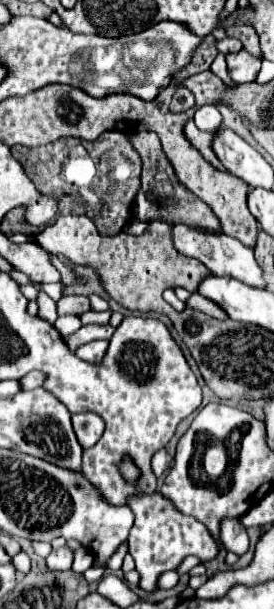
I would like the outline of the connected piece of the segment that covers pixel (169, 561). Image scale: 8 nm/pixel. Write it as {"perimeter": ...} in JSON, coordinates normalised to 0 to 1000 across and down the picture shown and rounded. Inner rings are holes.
{"perimeter":[[[588,806],[558,810],[500,810],[464,819],[464,833],[493,846],[493,859],[471,875],[471,908],[493,918],[493,934],[515,944],[507,964],[529,970],[558,970],[573,947],[595,938],[639,934],[653,921],[682,911],[726,915],[741,924],[770,921],[799,908],[799,892],[777,885],[763,869],[726,859],[719,852],[697,852],[668,842],[653,842],[624,819],[595,816]]]}

